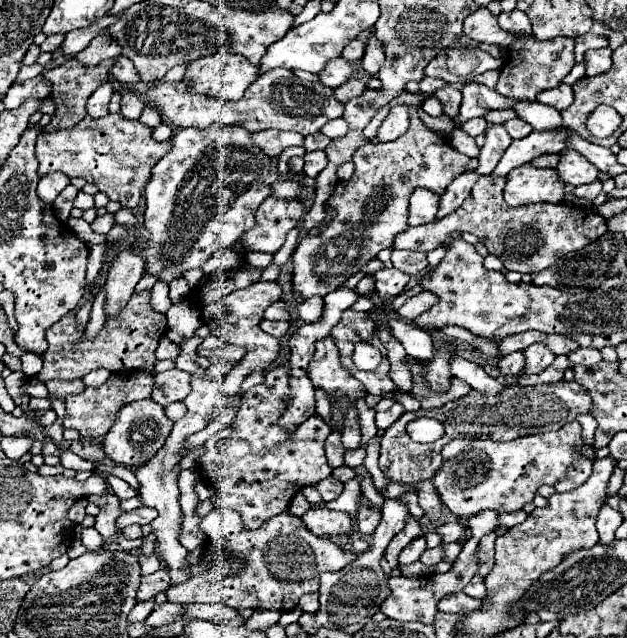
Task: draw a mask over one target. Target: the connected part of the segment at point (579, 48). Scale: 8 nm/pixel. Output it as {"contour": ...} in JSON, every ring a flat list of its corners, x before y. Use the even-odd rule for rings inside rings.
{"contour":[[592,33,580,35,576,39,576,63,580,63,584,59,584,53,588,49,598,49,598,47,608,47,608,39,600,37,600,35,592,35]]}

